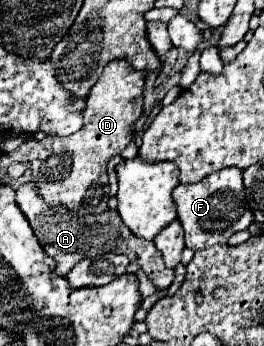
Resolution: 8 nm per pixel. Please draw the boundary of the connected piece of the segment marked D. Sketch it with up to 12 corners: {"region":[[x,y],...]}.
{"region":[[110,61],[84,127],[38,149],[46,203],[108,209],[106,165],[132,141],[146,71]]}

